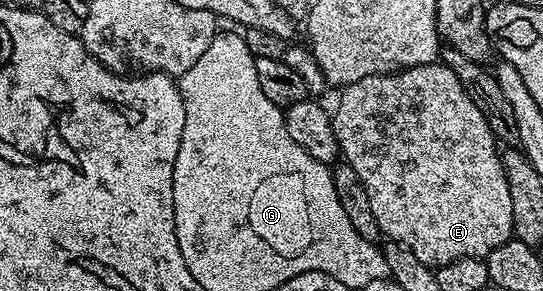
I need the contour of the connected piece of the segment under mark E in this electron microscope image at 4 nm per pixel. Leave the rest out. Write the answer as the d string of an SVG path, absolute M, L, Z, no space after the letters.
M443 63L431 65L415 65L413 69L401 69L394 73L379 73L370 75L366 79L358 79L358 83L350 83L339 90L340 98L336 101L336 110L331 110L334 135L340 144L340 152L343 160L362 179L362 187L366 187L366 195L370 199L370 211L374 211L374 219L378 219L378 227L381 234L387 240L396 241L399 245L405 245L422 263L433 267L439 267L446 263L454 263L463 257L487 258L494 247L502 247L502 243L513 240L512 212L510 211L510 183L506 183L506 171L504 170L504 158L501 150L496 150L497 134L490 131L490 123L486 123L486 115L470 99L466 87L458 83L458 75L450 71L450 67Z

